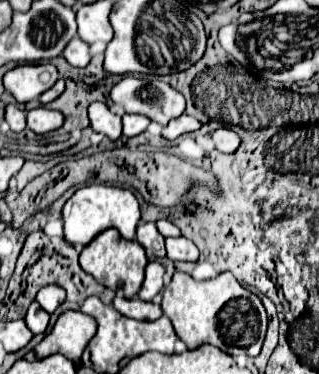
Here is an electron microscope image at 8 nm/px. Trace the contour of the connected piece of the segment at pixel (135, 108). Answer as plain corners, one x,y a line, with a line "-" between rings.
123,78
111,90
111,100
115,104
121,104
127,114
143,114
161,126
167,126
169,120
173,120
185,112
183,94
157,78
151,78
151,80
149,78

